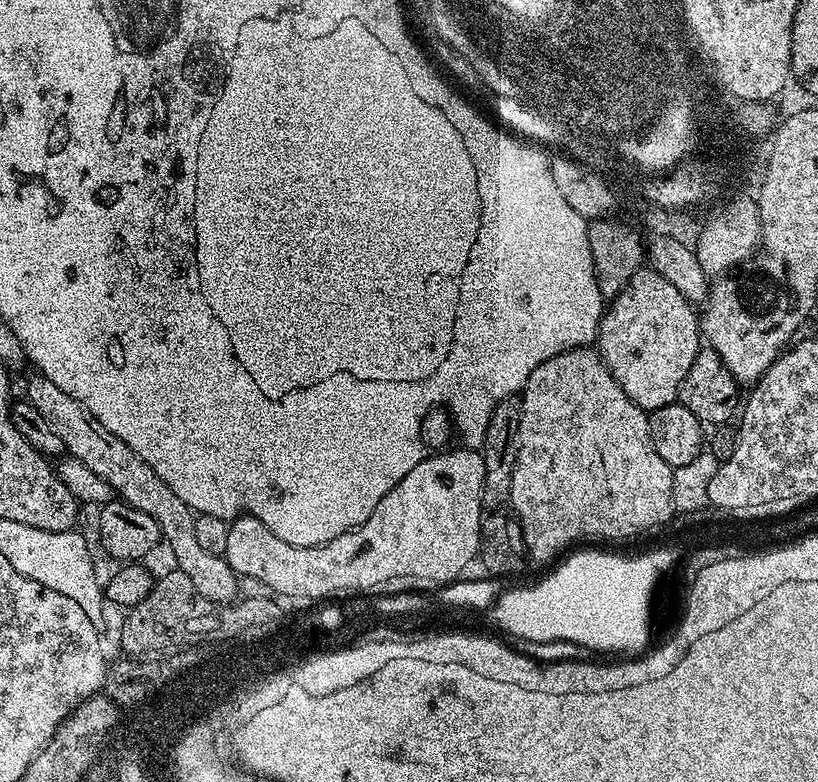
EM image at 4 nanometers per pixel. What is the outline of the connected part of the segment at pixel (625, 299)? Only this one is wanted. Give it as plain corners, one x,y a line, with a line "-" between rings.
650,266
639,268
630,282
616,296
611,297
606,311
600,318
598,351
610,374
622,390
645,410
677,403
686,370
694,366
694,358
702,347
702,333
698,312
675,286
670,286
662,274

